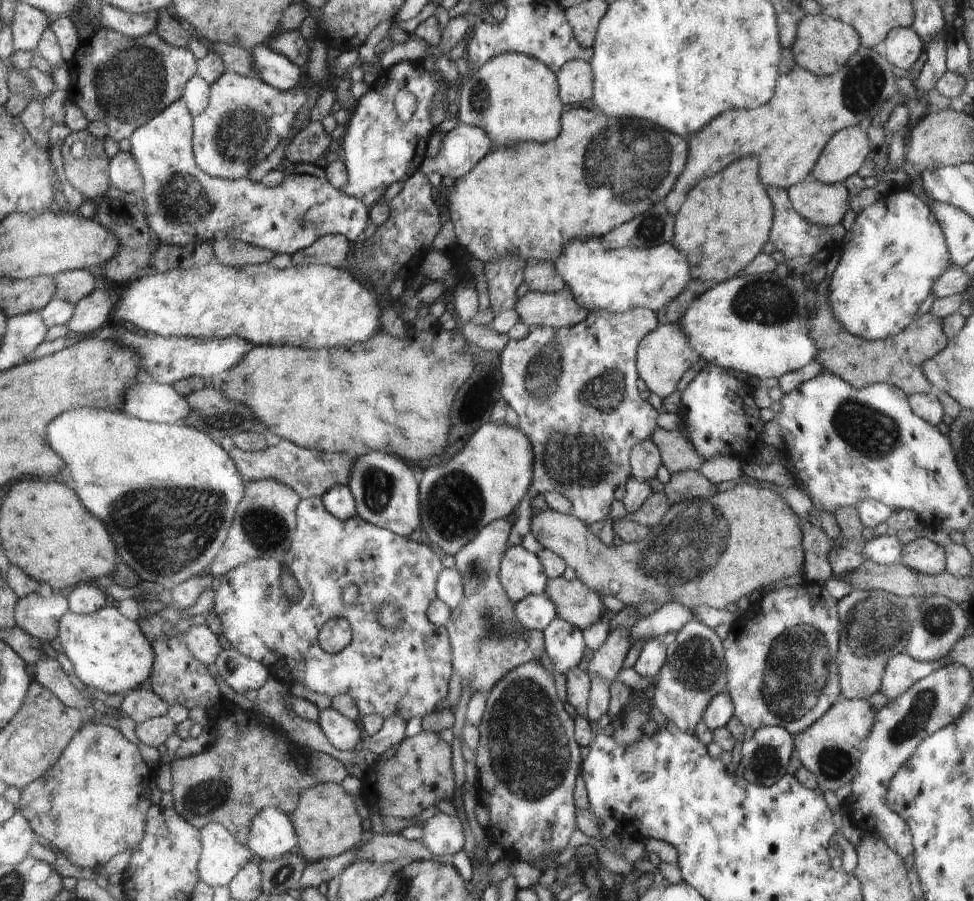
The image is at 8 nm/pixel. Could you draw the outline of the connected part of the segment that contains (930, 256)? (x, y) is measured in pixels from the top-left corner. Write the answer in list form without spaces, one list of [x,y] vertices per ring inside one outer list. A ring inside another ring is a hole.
[[[907,187],[893,190],[857,214],[852,231],[847,231],[838,251],[840,260],[829,285],[829,303],[838,322],[849,332],[863,339],[886,339],[900,335],[912,323],[912,314],[932,296],[934,282],[950,266],[949,248],[944,242],[941,224],[930,208]]]

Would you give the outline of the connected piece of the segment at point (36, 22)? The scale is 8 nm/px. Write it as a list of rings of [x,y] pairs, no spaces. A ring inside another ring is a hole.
[[[20,1],[12,27],[16,51],[37,51],[48,26],[50,20],[44,10]]]

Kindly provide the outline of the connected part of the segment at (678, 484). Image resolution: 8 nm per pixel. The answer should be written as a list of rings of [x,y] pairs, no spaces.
[[[684,471],[671,474],[671,480],[664,486],[669,505],[686,498],[709,498],[716,496],[718,486],[706,480],[699,471]]]

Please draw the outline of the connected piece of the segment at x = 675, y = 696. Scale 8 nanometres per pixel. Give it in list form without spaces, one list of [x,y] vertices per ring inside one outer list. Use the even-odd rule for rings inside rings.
[[[694,619],[682,626],[676,640],[668,646],[665,664],[653,679],[640,677],[630,668],[624,670],[618,679],[632,691],[644,691],[652,687],[654,707],[660,710],[668,723],[674,724],[682,732],[688,732],[700,722],[704,710],[713,702],[712,698],[716,699],[726,692],[728,662],[724,662],[724,658],[725,651],[716,632]]]

